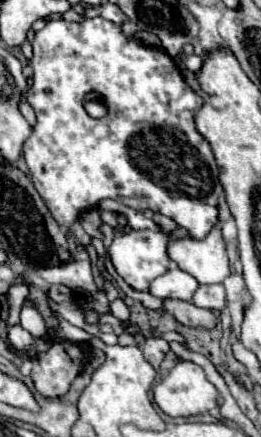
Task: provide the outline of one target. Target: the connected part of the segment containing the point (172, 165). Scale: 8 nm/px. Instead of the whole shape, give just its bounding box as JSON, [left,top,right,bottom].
[24,16,218,238]

